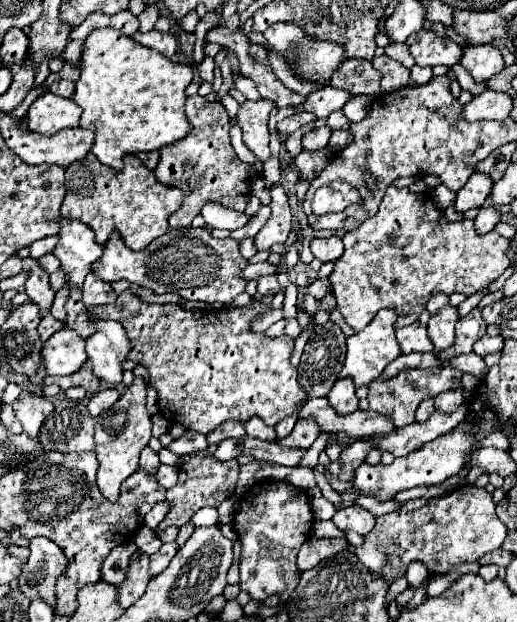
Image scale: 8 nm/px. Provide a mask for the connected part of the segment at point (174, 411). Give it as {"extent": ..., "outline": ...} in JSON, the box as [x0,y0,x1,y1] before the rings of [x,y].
{"extent":[53,219,309,433],"outline":[[[61,219],[59,243],[53,255],[61,261],[61,269],[69,273],[71,295],[67,299],[65,325],[81,337],[95,331],[97,319],[119,321],[133,345],[129,359],[145,363],[151,373],[149,385],[159,393],[159,411],[169,423],[179,423],[197,433],[211,433],[229,419],[247,421],[261,417],[267,425],[275,425],[289,415],[299,415],[299,407],[309,395],[299,385],[299,373],[291,365],[295,339],[269,339],[263,333],[249,331],[255,315],[265,313],[269,305],[255,301],[251,309],[219,309],[215,311],[185,311],[179,305],[149,305],[135,297],[129,289],[118,295],[117,303],[87,307],[81,301],[81,287],[91,265],[103,255],[93,239],[93,231],[77,221]]]}

